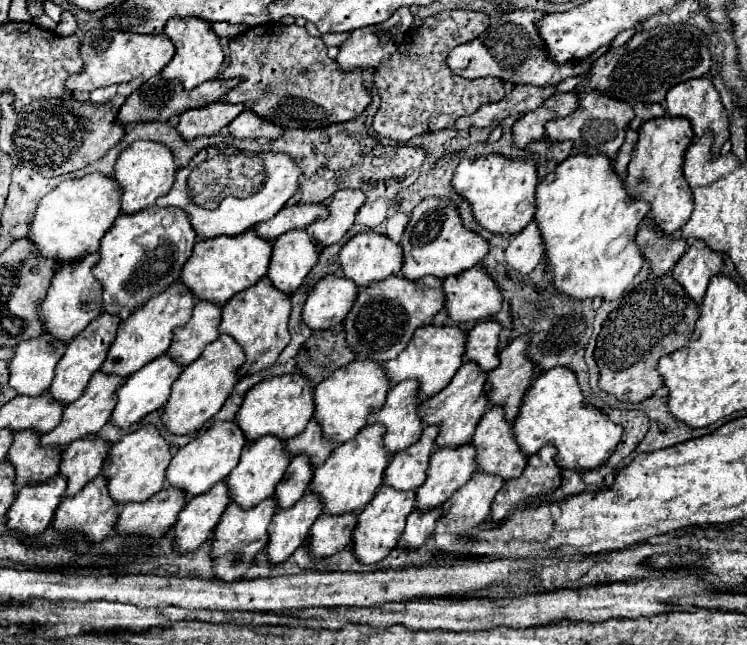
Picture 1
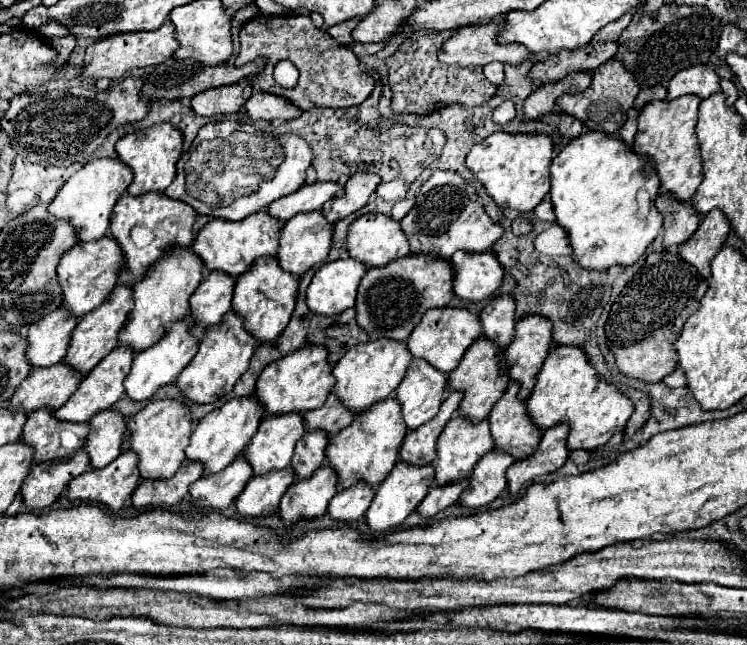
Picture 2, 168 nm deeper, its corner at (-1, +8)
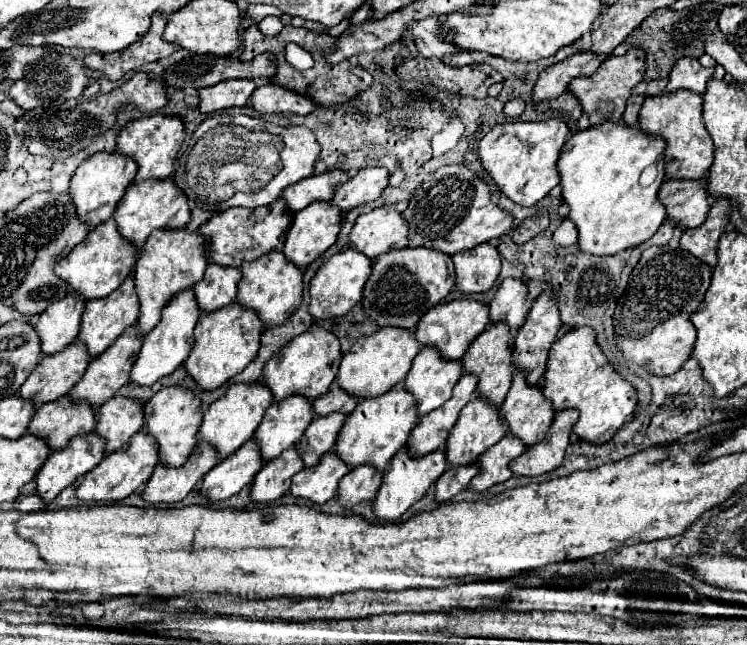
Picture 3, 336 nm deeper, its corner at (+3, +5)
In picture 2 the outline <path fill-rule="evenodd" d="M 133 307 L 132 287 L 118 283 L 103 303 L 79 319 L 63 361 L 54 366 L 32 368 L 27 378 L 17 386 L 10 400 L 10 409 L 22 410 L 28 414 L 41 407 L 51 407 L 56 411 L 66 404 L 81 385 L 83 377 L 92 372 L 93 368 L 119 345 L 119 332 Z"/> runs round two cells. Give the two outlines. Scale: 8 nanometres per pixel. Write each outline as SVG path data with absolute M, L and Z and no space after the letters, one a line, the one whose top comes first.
M118 283L103 303L79 319L77 327L73 329L70 346L62 362L65 362L65 365L74 368L77 373L83 376L92 372L93 368L119 345L119 332L121 327L125 325L127 316L133 310L133 307L132 287Z
M62 361L54 366L32 368L17 386L9 407L27 414L41 407L51 407L56 411L79 388L83 377Z

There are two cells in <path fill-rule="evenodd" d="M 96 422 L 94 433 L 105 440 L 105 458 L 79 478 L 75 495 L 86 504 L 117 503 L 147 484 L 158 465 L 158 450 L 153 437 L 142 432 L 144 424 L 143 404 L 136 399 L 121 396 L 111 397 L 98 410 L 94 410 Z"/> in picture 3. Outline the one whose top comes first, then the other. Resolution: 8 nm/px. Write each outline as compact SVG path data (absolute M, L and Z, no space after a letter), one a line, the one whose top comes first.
M111 397L98 410L94 410L94 419L94 433L105 440L105 454L113 453L142 430L143 404L132 398Z
M139 430L127 444L113 453L106 454L99 465L79 478L77 487L75 487L75 495L86 504L105 503L107 501L117 503L125 497L141 491L151 478L157 465L158 450L153 437Z

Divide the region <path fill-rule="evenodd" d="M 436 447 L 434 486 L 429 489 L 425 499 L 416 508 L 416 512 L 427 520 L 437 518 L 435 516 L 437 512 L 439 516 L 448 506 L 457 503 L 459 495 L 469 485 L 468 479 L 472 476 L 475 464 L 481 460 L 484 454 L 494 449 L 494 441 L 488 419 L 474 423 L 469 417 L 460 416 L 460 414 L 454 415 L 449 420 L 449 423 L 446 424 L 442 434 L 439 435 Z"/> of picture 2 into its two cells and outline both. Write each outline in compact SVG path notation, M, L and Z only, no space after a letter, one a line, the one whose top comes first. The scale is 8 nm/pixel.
M456 414L449 420L441 435L439 435L436 444L437 455L434 461L434 485L437 487L444 484L457 483L463 479L469 479L472 476L475 464L481 460L484 454L494 449L488 419L482 422L474 423L466 416Z
M468 479L460 480L457 483L444 484L441 487L434 485L429 489L429 493L421 501L419 507L416 508L416 512L427 520L437 518L435 516L437 512L439 516L448 506L457 503L459 495L465 491L467 485L469 485Z

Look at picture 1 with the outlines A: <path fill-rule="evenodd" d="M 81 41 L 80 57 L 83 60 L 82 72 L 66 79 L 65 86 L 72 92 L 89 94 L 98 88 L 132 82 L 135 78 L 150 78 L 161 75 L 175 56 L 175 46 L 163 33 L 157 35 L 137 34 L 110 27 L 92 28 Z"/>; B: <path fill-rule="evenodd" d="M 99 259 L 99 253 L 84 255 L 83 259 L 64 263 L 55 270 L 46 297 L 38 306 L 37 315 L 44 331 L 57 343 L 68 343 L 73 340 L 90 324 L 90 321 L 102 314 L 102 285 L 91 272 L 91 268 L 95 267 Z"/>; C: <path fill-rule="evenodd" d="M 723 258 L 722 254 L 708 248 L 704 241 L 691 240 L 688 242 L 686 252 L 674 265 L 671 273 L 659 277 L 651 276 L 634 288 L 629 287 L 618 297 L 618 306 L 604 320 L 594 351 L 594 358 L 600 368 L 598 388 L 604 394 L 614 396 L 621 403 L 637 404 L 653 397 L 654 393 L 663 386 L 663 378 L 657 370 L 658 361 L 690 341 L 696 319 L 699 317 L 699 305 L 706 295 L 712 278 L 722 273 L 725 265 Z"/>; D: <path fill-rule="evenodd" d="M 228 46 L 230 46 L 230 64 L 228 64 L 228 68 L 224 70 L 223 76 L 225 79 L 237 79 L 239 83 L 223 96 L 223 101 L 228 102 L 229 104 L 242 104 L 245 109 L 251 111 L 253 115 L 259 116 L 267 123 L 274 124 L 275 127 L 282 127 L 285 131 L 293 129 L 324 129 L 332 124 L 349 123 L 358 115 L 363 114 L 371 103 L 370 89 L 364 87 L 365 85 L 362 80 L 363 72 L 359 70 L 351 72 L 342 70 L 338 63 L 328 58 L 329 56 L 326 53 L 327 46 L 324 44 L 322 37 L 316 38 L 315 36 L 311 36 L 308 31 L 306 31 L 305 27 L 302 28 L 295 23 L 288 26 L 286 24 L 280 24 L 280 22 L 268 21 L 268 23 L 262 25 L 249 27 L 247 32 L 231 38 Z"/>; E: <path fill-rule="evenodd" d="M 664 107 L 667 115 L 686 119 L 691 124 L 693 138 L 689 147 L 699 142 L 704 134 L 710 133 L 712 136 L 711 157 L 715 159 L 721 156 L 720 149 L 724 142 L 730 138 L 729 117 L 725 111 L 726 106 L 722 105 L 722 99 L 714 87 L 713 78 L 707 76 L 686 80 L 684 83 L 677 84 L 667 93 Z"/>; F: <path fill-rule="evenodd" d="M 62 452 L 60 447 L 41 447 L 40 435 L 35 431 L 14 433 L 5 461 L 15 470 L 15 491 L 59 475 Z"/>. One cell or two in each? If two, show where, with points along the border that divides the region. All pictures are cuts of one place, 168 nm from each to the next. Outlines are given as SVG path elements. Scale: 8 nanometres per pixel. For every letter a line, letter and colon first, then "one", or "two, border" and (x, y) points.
A: one
B: one
C: two, border (671, 273), (671, 277), (698, 305)
D: one
E: one
F: one

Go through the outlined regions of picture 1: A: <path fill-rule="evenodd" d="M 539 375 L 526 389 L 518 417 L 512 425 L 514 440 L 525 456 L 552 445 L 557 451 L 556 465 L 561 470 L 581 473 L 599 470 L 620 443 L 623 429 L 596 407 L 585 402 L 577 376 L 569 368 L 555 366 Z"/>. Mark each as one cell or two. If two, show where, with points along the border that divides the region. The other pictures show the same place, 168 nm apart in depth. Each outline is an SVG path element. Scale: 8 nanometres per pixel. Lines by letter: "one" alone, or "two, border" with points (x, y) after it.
A: one

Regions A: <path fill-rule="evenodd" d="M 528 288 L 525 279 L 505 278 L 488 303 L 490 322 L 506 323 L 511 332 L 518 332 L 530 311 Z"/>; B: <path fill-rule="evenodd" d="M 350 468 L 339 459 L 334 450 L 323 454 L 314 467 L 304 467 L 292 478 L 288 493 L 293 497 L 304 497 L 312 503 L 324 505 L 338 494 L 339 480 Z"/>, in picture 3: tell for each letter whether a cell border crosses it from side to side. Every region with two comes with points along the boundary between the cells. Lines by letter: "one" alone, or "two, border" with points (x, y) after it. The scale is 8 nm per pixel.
A: one
B: one

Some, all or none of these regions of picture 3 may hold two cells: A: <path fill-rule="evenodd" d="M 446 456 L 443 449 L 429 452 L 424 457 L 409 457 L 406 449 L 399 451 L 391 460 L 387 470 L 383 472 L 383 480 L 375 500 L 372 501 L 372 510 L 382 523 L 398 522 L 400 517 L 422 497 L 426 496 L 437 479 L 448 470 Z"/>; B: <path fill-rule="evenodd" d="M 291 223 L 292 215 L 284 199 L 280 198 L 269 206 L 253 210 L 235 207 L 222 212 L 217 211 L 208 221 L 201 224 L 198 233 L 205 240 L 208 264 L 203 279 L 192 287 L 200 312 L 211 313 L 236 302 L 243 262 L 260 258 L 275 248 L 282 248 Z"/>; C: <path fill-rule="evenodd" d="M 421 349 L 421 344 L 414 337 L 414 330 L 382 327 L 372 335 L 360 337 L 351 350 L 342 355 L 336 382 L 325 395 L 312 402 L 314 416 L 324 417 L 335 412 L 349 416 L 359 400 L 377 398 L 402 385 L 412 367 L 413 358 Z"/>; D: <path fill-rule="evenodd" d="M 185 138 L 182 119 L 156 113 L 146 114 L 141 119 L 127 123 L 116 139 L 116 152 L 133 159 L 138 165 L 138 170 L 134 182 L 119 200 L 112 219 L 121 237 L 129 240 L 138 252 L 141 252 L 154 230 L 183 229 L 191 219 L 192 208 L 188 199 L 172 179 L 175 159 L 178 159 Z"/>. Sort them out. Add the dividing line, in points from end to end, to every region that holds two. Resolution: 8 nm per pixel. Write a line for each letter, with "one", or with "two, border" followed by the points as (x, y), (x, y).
A: one
B: two, border (208, 264), (213, 262), (223, 266), (239, 268)
C: two, border (337, 382), (337, 385), (342, 390), (353, 395), (358, 400)
D: two, border (171, 178), (168, 177), (163, 180), (147, 179), (134, 182)

